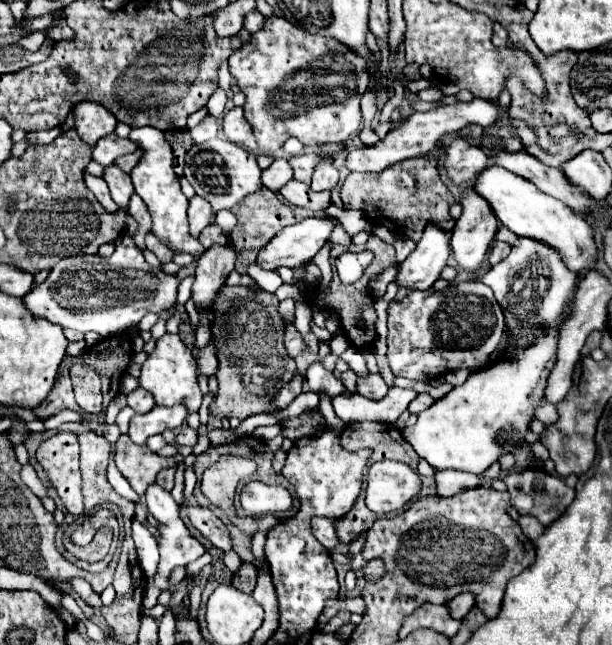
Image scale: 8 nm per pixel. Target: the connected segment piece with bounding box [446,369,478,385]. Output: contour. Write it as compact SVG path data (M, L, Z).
M460 369L460 371L456 371L456 373L446 373L446 381L450 383L450 385L460 385L460 383L464 383L466 381L466 377L470 377L472 375L472 371L478 371L478 369Z

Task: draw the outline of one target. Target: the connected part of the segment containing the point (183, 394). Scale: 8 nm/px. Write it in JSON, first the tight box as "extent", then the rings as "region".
{"extent":[138,333,202,411],"region":[[[166,333],[156,341],[154,351],[148,355],[148,359],[142,365],[142,373],[138,381],[140,381],[140,387],[152,393],[152,397],[156,399],[156,405],[184,403],[188,405],[190,411],[198,411],[202,405],[202,393],[196,379],[196,359],[178,335]]]}

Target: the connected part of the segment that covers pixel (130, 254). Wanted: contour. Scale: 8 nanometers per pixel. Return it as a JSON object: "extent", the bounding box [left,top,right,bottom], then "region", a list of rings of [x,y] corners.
{"extent":[26,235,180,337],"region":[[[120,235],[112,257],[102,255],[72,255],[64,257],[48,275],[48,279],[36,285],[26,297],[26,307],[62,327],[80,333],[100,333],[102,337],[114,337],[122,331],[136,327],[146,313],[160,313],[176,305],[176,293],[180,281],[176,275],[168,275],[162,267],[148,267],[142,251],[134,245],[130,235]]]}

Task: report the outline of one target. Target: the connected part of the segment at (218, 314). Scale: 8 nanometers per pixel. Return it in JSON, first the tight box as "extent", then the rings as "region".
{"extent":[210,285,296,421],"region":[[[242,285],[224,287],[214,303],[212,337],[218,345],[218,395],[210,405],[210,415],[218,419],[238,417],[244,421],[256,413],[274,413],[272,397],[280,385],[286,385],[296,363],[284,349],[284,323],[278,315],[278,299],[272,293],[254,293]]]}

